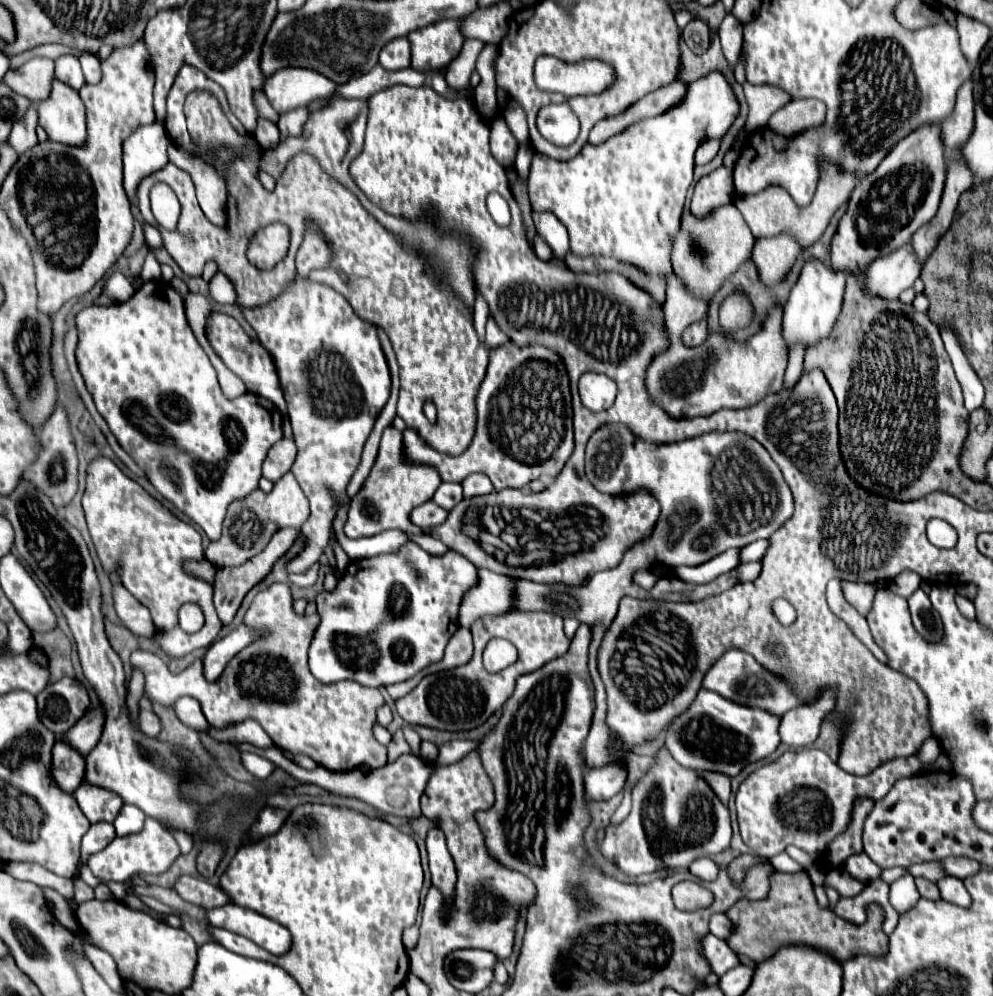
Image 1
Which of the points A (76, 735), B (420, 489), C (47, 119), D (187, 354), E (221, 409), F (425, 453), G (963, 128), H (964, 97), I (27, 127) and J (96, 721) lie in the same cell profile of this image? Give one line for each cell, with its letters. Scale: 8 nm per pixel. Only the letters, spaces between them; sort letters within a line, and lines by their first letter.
A J
B
C
D E
F
G H
I

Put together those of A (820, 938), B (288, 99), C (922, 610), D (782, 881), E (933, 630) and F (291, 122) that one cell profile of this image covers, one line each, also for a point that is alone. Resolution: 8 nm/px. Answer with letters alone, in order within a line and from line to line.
A D
B
C E
F

